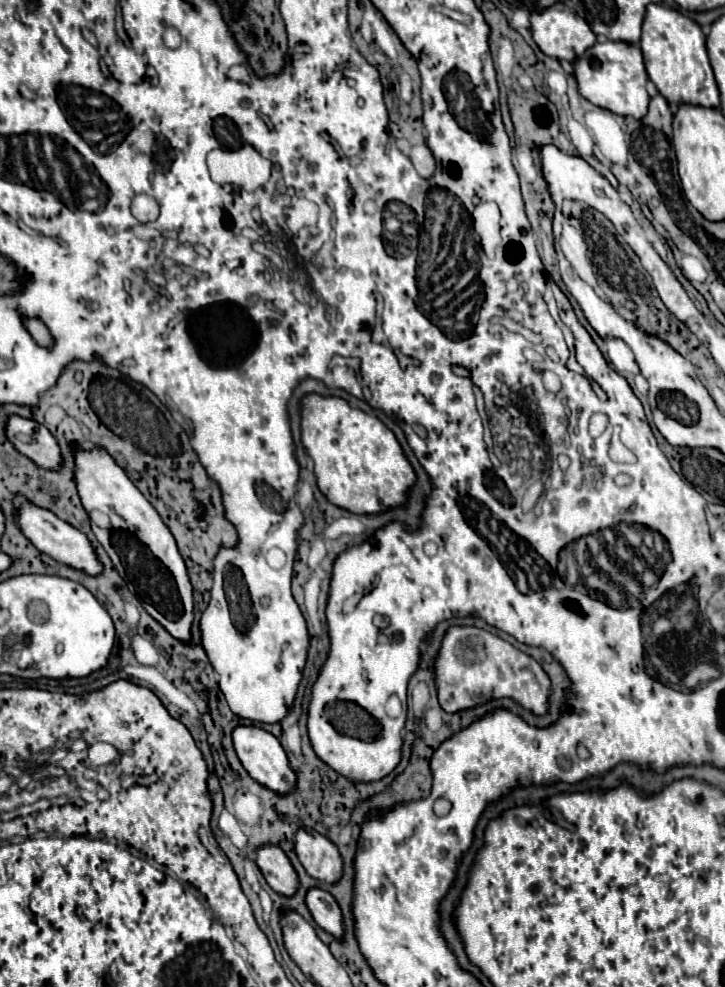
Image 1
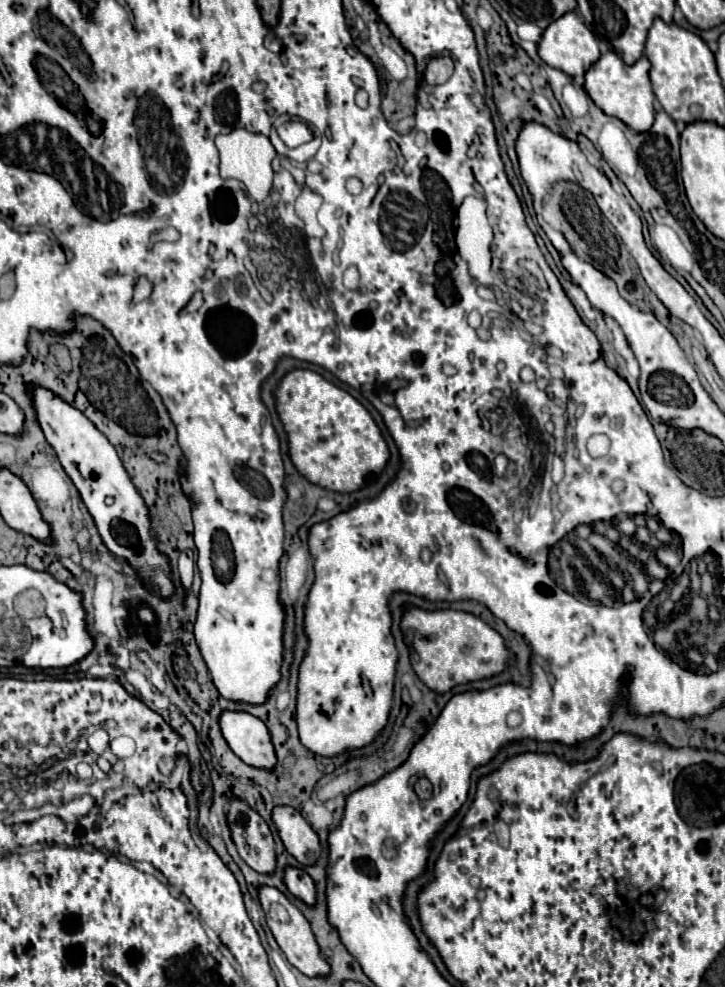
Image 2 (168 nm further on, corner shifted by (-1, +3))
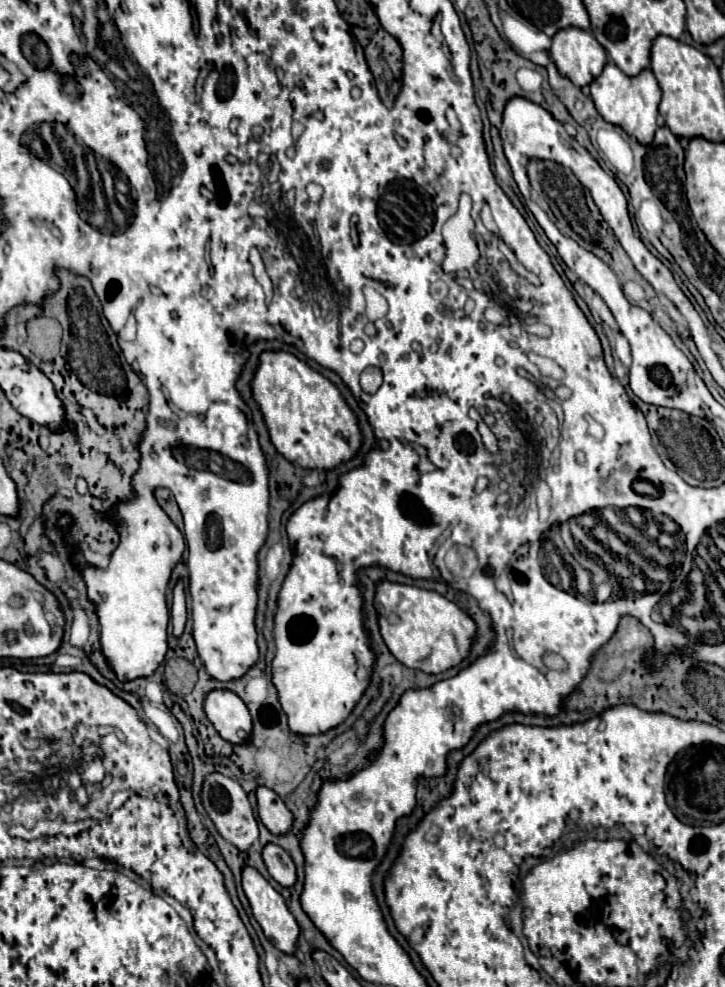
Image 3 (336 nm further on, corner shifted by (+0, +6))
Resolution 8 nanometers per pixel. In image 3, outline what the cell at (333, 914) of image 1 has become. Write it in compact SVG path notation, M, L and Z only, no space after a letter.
M266 844L262 848L262 858L264 858L268 874L278 884L294 884L296 882L296 866L286 850L282 850L276 844Z

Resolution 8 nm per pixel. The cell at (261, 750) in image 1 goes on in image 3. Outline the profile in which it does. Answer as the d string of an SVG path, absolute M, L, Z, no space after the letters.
M212 690L206 694L204 712L216 732L232 742L242 744L250 738L252 718L246 704L230 690Z

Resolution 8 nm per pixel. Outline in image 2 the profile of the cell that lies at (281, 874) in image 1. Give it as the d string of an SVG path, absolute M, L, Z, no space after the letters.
M233 799L227 821L241 859L257 873L271 875L277 869L275 841L269 825L247 803Z

